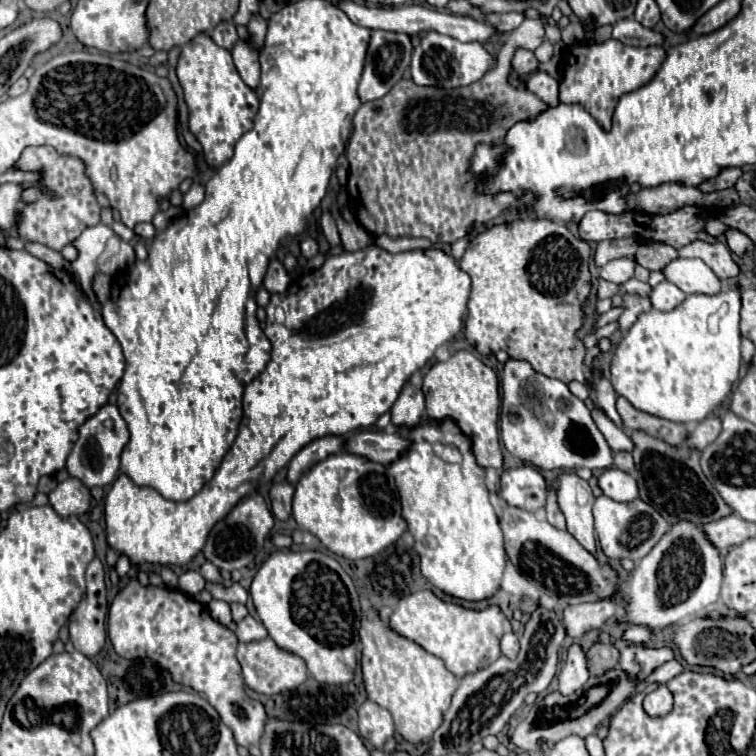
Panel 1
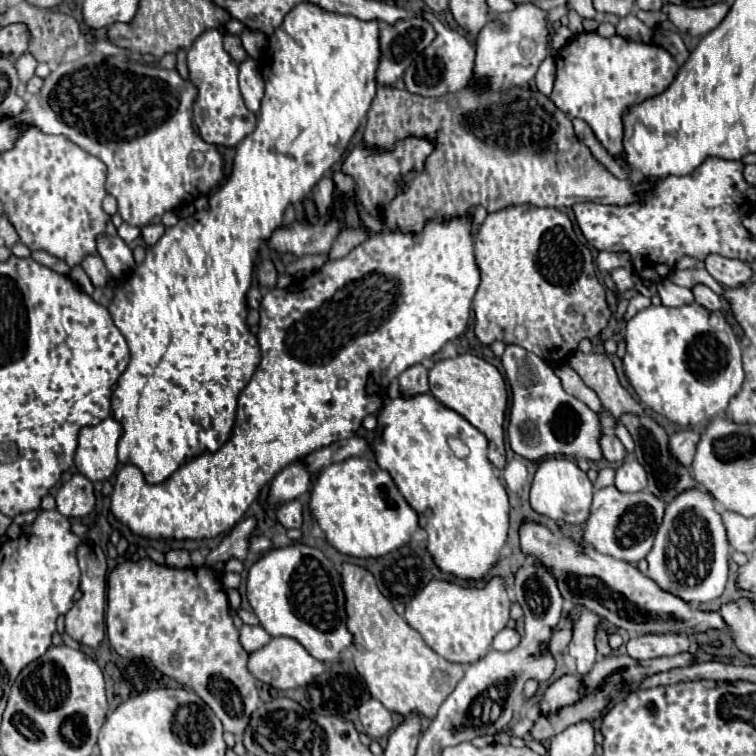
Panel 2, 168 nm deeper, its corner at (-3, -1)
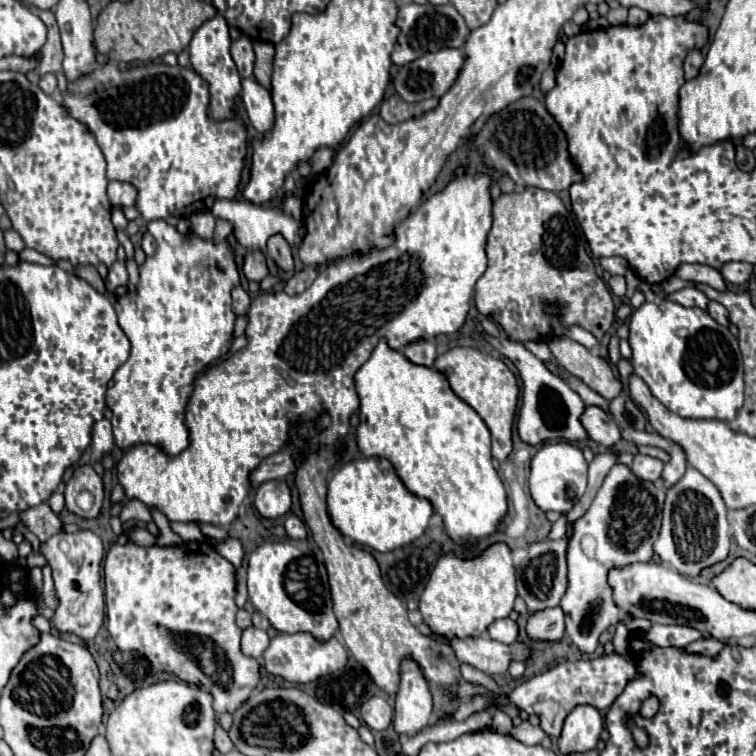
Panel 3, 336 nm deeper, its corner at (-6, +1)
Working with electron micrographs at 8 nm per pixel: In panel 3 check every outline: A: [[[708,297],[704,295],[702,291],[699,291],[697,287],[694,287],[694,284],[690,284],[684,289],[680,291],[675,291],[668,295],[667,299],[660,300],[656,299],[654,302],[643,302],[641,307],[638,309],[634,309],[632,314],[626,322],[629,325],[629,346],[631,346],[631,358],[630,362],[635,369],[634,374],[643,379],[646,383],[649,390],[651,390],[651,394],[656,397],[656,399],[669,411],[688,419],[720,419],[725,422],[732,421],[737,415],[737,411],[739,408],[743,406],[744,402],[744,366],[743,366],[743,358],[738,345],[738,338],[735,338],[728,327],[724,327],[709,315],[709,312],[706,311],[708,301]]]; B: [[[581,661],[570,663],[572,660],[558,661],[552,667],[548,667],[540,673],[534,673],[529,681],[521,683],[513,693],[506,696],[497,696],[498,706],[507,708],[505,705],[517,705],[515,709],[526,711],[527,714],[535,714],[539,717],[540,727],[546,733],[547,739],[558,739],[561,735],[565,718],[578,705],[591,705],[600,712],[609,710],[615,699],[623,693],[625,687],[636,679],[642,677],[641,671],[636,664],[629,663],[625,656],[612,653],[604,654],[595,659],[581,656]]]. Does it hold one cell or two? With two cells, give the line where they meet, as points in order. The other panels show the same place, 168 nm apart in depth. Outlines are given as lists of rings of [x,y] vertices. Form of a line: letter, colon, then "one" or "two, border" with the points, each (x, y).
A: two, border (667, 300), (673, 300), (688, 307), (699, 306), (705, 309)
B: one

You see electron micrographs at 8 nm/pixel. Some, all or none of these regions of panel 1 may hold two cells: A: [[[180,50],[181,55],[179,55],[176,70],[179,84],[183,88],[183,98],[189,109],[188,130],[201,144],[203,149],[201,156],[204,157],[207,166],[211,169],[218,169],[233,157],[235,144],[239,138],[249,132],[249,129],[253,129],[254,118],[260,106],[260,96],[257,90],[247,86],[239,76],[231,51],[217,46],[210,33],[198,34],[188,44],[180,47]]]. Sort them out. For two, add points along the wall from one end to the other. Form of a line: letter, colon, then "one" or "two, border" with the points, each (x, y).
A: one

